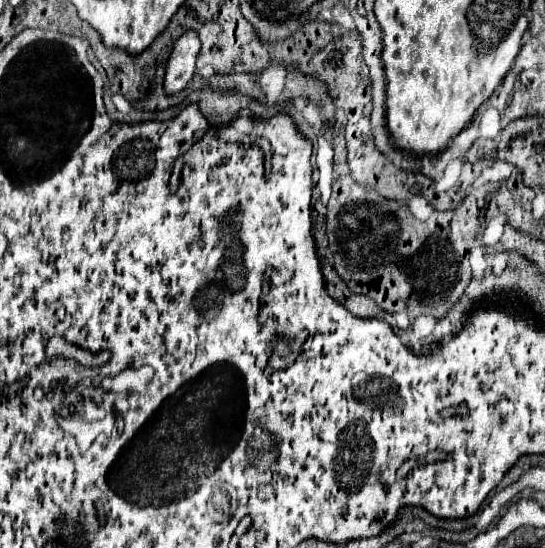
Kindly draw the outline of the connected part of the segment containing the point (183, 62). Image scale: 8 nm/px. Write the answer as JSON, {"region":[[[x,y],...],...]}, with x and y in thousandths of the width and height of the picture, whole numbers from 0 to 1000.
{"region":[[[341,57],[319,78],[316,100],[305,119],[305,141],[301,141],[305,173],[323,173],[345,155],[360,126],[363,93],[367,93],[367,71],[360,57]]]}

